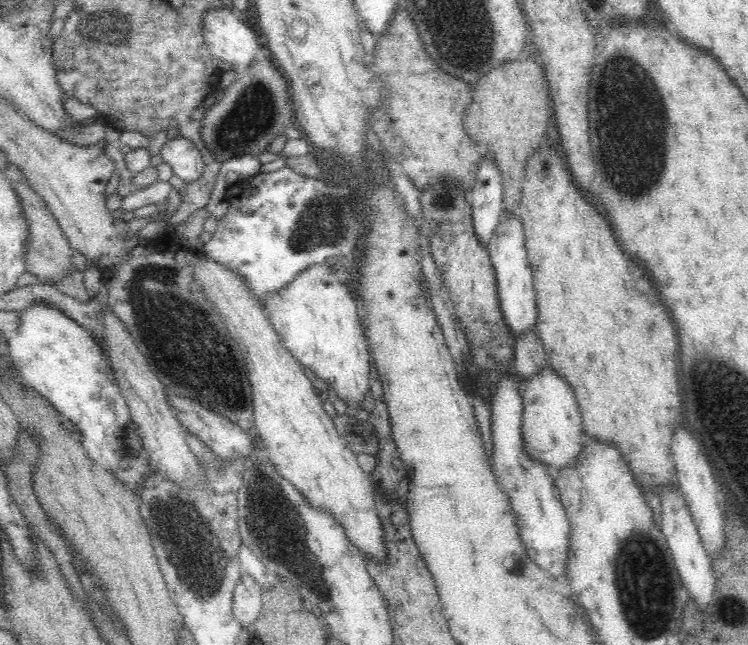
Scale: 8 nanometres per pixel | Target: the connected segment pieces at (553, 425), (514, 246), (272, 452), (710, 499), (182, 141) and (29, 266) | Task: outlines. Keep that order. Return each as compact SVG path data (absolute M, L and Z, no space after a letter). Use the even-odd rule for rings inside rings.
M550 365L526 381L523 395L522 437L526 453L532 459L542 461L549 473L558 472L575 461L586 434L583 432L580 414L570 383L560 377Z
M518 212L501 214L497 228L490 237L487 246L490 261L495 270L498 300L502 309L504 322L514 336L534 329L537 321L536 293L533 285L533 268L525 249L523 222Z
M199 251L199 260L193 266L191 274L200 285L201 293L218 311L227 333L235 338L245 360L254 400L254 428L257 430L254 437L262 447L263 453L270 459L272 466L278 469L278 473L282 477L302 491L303 498L306 498L313 508L319 508L322 511L326 509L336 517L336 521L346 529L346 537L360 549L362 557L370 555L378 561L385 561L385 558L382 558L382 554L385 554L385 542L376 510L376 501L374 501L376 492L371 476L362 471L356 461L357 454L340 439L334 421L324 411L317 390L306 377L305 368L282 345L274 325L269 321L266 310L262 308L262 303L254 297L254 293L250 293L250 287L246 285L246 281L242 280L242 276L214 261L212 257L208 257L202 251Z
M678 426L674 430L671 451L675 462L674 479L677 481L679 490L686 500L688 509L690 509L690 514L702 539L702 544L711 558L720 557L725 546L724 520L722 520L722 510L718 506L718 498L716 498L718 490L716 490L716 482L714 482L714 474L712 474L708 456L702 452L700 444L694 440L690 430L686 430L684 426Z
M186 137L168 139L161 148L162 160L172 167L184 182L197 181L205 170L202 153Z
M10 162L2 170L4 176L9 180L11 187L16 191L17 197L21 202L24 218L27 222L27 253L25 254L25 267L27 272L36 275L44 284L53 284L61 280L74 270L71 262L73 249L69 245L68 239L61 231L56 218L51 213L48 205L42 197L31 188L27 178L14 164Z

